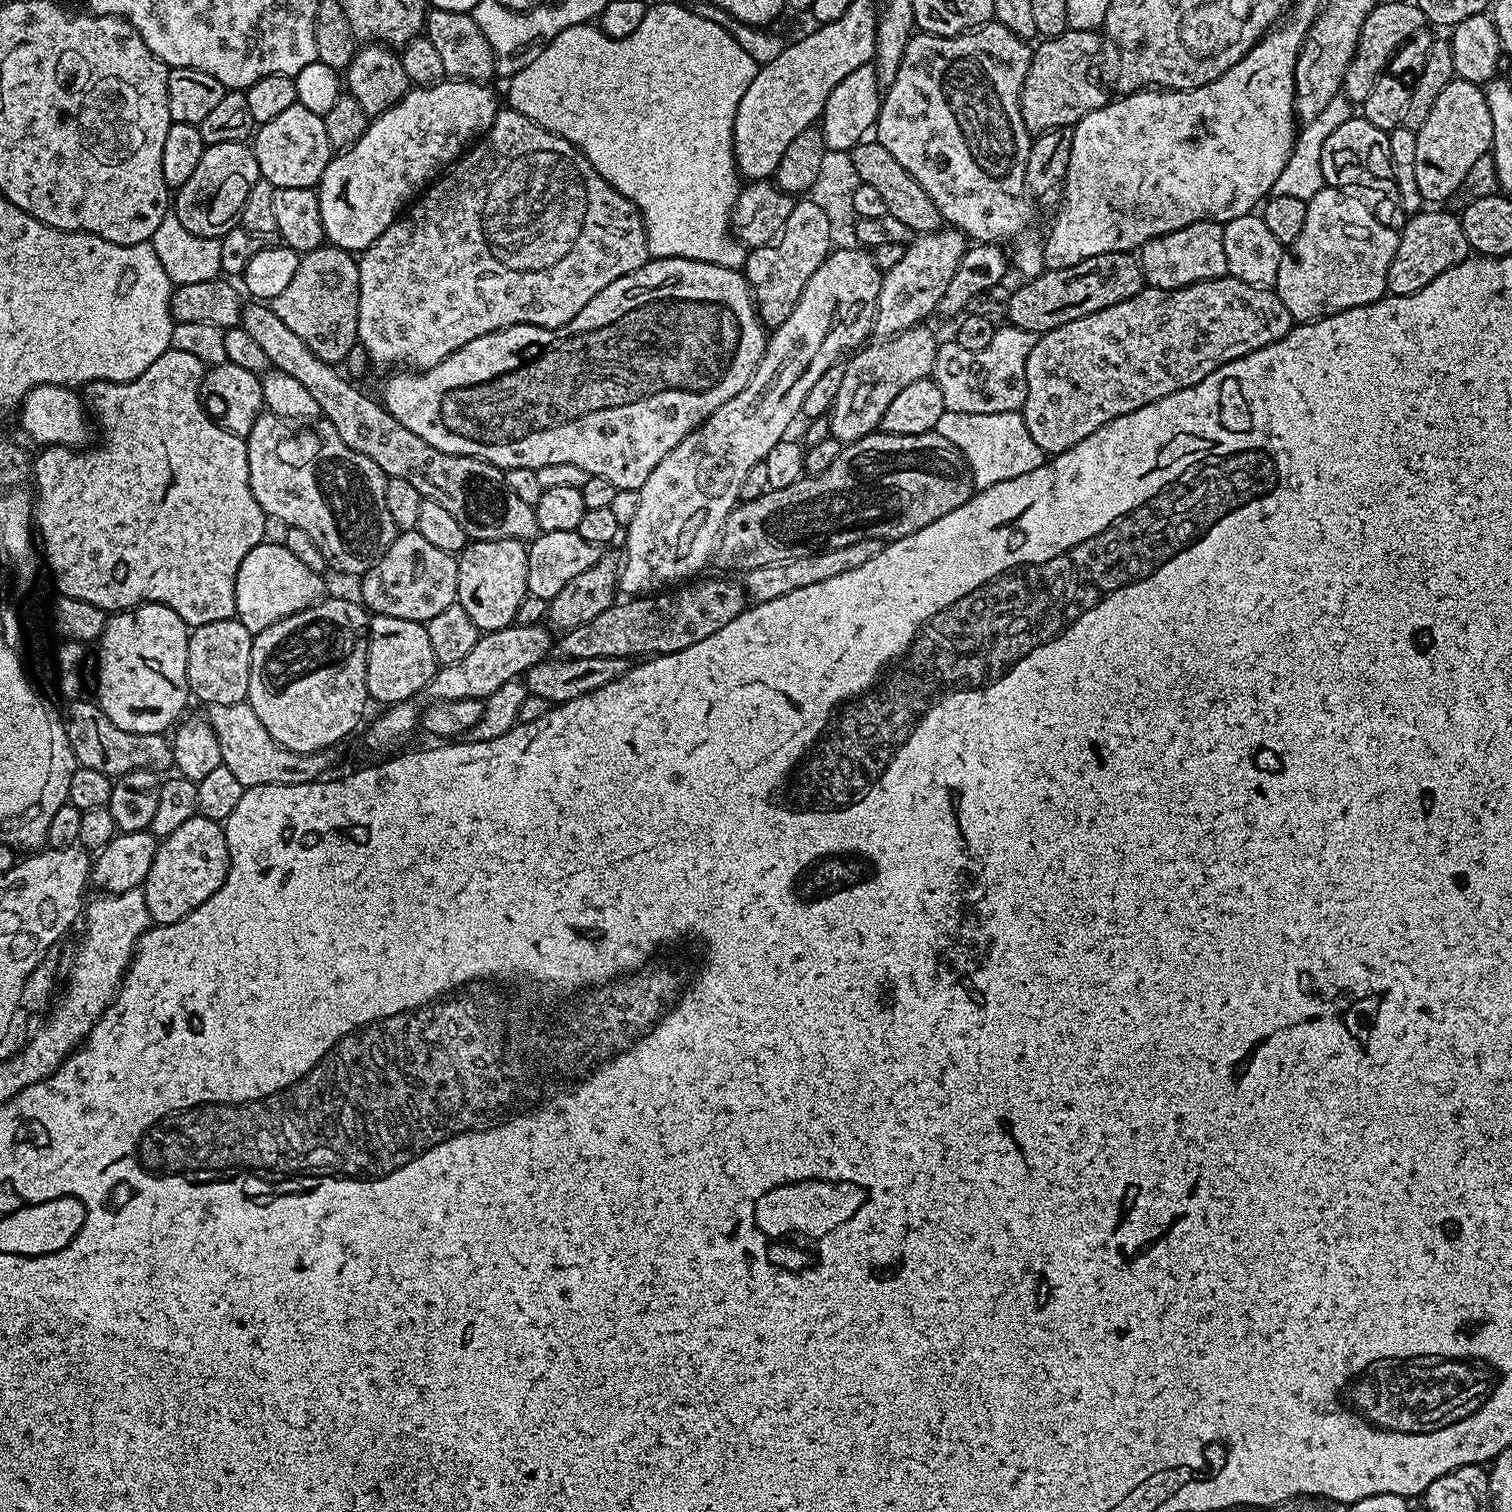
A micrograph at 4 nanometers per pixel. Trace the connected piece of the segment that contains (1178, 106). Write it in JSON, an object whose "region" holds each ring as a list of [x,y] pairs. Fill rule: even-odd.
{"region":[[[1277,27],[1264,33],[1264,37],[1249,50],[1237,64],[1230,66],[1226,74],[1222,74],[1214,82],[1201,88],[1193,88],[1190,92],[1173,92],[1171,90],[1141,90],[1121,95],[1120,100],[1113,99],[1106,106],[1086,114],[1071,129],[1072,145],[1070,146],[1070,166],[1064,175],[1062,193],[1064,201],[1056,212],[1056,221],[1048,232],[1048,240],[1043,241],[1045,269],[1074,266],[1086,258],[1094,258],[1098,254],[1111,252],[1132,252],[1139,249],[1147,240],[1170,234],[1174,230],[1182,230],[1182,226],[1190,226],[1199,220],[1215,220],[1217,224],[1227,224],[1234,218],[1242,218],[1253,211],[1252,208],[1261,203],[1271,193],[1274,182],[1278,182],[1278,174],[1286,170],[1292,147],[1296,144],[1298,121],[1294,106],[1294,74],[1296,73],[1295,47],[1288,48],[1288,32]]]}

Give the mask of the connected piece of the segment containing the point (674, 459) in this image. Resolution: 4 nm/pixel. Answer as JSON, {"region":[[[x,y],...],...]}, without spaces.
{"region":[[[859,246],[854,249],[835,249],[829,252],[827,258],[822,262],[822,266],[818,266],[818,270],[814,270],[814,274],[810,274],[810,282],[806,282],[794,310],[790,310],[790,318],[786,318],[786,322],[782,322],[782,326],[775,328],[769,335],[768,345],[764,348],[764,357],[758,362],[750,382],[746,382],[744,389],[738,394],[734,394],[734,398],[730,398],[730,402],[722,402],[722,406],[718,406],[718,410],[714,410],[714,414],[707,416],[704,422],[698,425],[693,432],[686,434],[686,438],[682,438],[682,442],[678,442],[678,446],[674,446],[674,450],[670,450],[670,454],[666,454],[666,458],[662,458],[662,462],[658,462],[658,466],[654,466],[650,478],[646,478],[646,482],[638,489],[640,493],[638,510],[634,510],[634,518],[626,526],[626,535],[623,537],[623,540],[625,539],[624,552],[622,551],[622,567],[618,588],[625,597],[635,598],[645,594],[656,594],[677,582],[687,581],[689,578],[703,573],[700,571],[703,570],[704,563],[707,560],[709,563],[713,559],[716,541],[720,539],[720,531],[726,522],[726,518],[740,500],[740,487],[746,478],[746,473],[752,467],[762,464],[766,454],[770,454],[770,450],[774,450],[774,446],[778,446],[778,442],[785,439],[786,426],[790,426],[798,419],[802,402],[806,402],[806,393],[812,389],[814,382],[818,382],[818,378],[822,378],[822,373],[825,370],[830,370],[830,366],[834,366],[841,358],[847,357],[853,350],[859,349],[869,339],[870,333],[873,331],[872,320],[876,317],[876,303],[880,293],[881,279],[882,273],[879,266],[872,260],[871,251]]]}

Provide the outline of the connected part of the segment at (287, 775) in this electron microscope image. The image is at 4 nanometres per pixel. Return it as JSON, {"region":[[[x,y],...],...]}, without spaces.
{"region":[[[247,702],[214,704],[207,709],[207,712],[206,719],[212,725],[214,734],[218,734],[218,746],[222,746],[223,767],[228,768],[230,774],[234,774],[234,778],[238,778],[238,782],[242,782],[244,789],[266,786],[267,784],[310,784],[325,775],[324,771],[328,768],[329,753],[327,751],[295,752],[294,750],[286,750],[281,744],[274,742],[274,738],[270,738],[266,726],[262,726],[262,722],[258,722],[254,710]]]}

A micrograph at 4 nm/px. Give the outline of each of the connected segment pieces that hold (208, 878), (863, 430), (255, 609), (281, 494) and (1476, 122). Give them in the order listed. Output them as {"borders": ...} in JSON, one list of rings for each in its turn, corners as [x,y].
{"borders":[[[[195,815],[178,826],[174,834],[159,841],[150,874],[146,874],[142,891],[148,915],[156,924],[173,924],[193,912],[206,898],[215,894],[228,873],[230,857],[221,821]]],[[[928,326],[907,328],[893,336],[877,339],[877,344],[865,343],[847,357],[842,387],[839,388],[838,398],[834,398],[834,406],[827,415],[831,439],[846,445],[866,438],[879,429],[882,416],[900,390],[913,385],[918,379],[932,376],[938,339],[936,340],[930,329],[924,327]]],[[[261,542],[242,558],[242,566],[238,566],[238,578],[236,579],[236,614],[235,619],[246,626],[250,633],[266,630],[266,626],[274,626],[274,622],[282,622],[282,618],[290,618],[290,614],[298,614],[309,608],[311,604],[317,604],[319,600],[325,599],[324,579],[321,573],[310,570],[310,566],[304,565],[290,550],[283,545],[272,545]]],[[[267,410],[256,417],[254,426],[246,437],[248,465],[250,466],[250,488],[254,490],[254,498],[258,498],[258,506],[262,506],[265,516],[273,515],[282,518],[282,521],[286,522],[289,528],[306,530],[306,534],[310,534],[310,538],[314,538],[316,545],[324,551],[324,557],[331,571],[345,572],[348,576],[356,576],[355,578],[363,577],[365,572],[368,572],[379,562],[382,554],[386,554],[386,550],[396,541],[398,535],[398,529],[394,526],[394,518],[390,518],[390,509],[386,506],[386,498],[384,497],[384,487],[388,477],[378,465],[370,462],[370,458],[366,458],[366,454],[358,454],[354,450],[350,450],[350,446],[346,446],[346,442],[342,442],[342,438],[338,438],[336,432],[325,430],[319,436],[316,432],[295,432],[292,428],[295,427],[290,426],[289,421]]],[[[1453,78],[1446,90],[1438,94],[1426,122],[1415,129],[1418,147],[1414,158],[1414,179],[1418,182],[1421,201],[1448,200],[1457,195],[1470,167],[1490,152],[1494,127],[1484,94],[1481,85]]]]}

